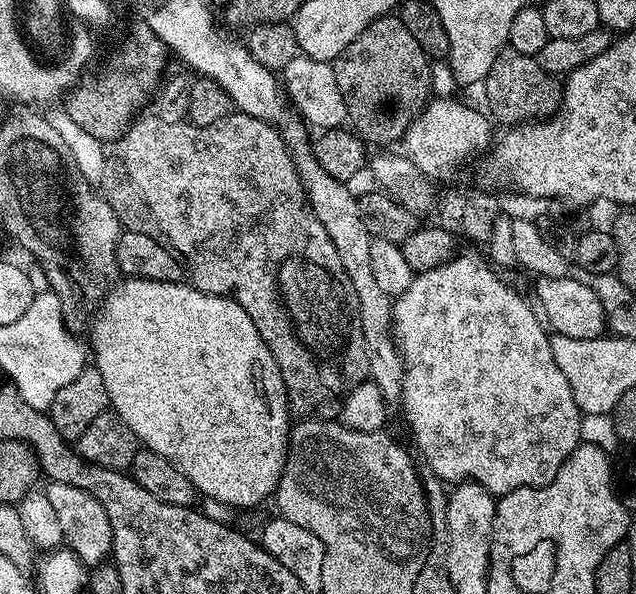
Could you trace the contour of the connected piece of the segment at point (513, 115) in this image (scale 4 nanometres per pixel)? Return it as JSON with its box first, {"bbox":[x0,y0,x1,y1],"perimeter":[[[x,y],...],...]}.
{"bbox":[484,46,562,125],"perimeter":[[[510,46],[503,47],[502,51],[492,61],[492,69],[488,69],[488,77],[484,80],[486,87],[486,103],[490,106],[489,114],[502,122],[502,125],[517,125],[531,121],[541,121],[553,116],[562,105],[562,83],[556,81],[555,76],[549,75],[538,64],[537,58],[524,53],[516,53]]]}

